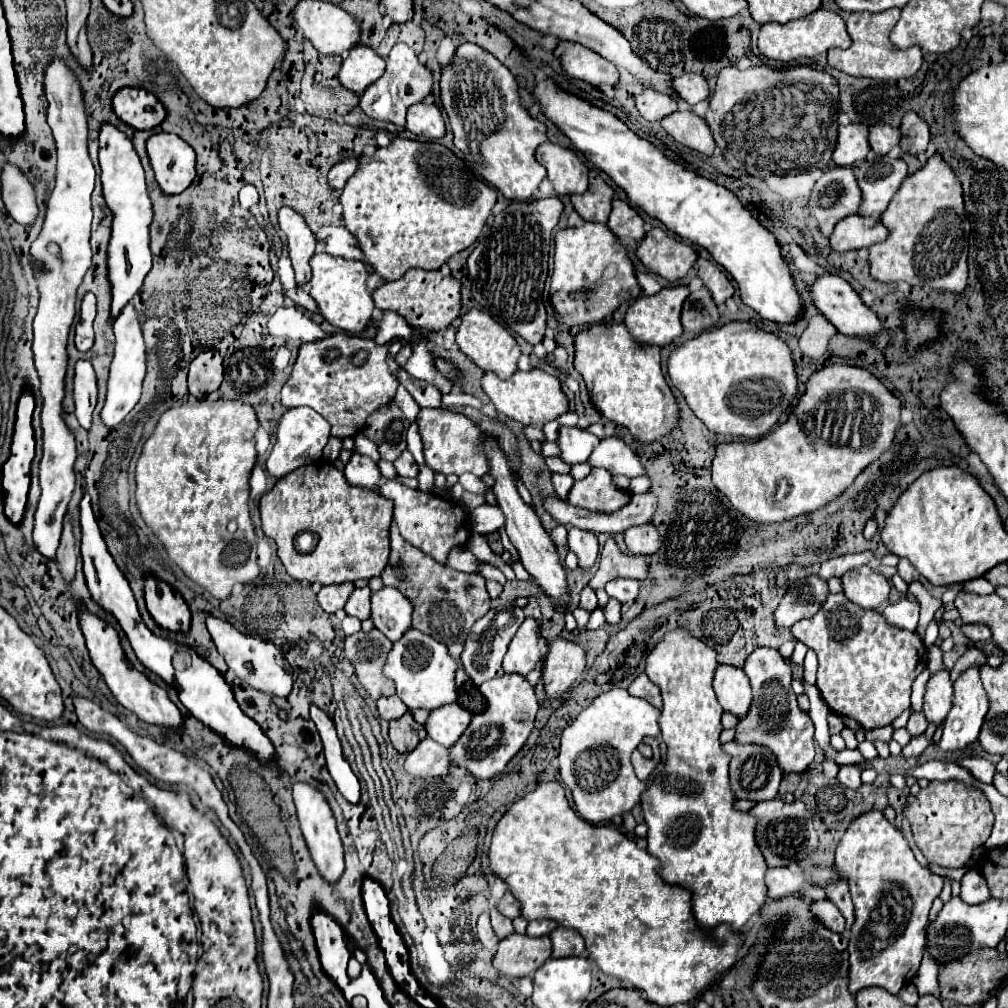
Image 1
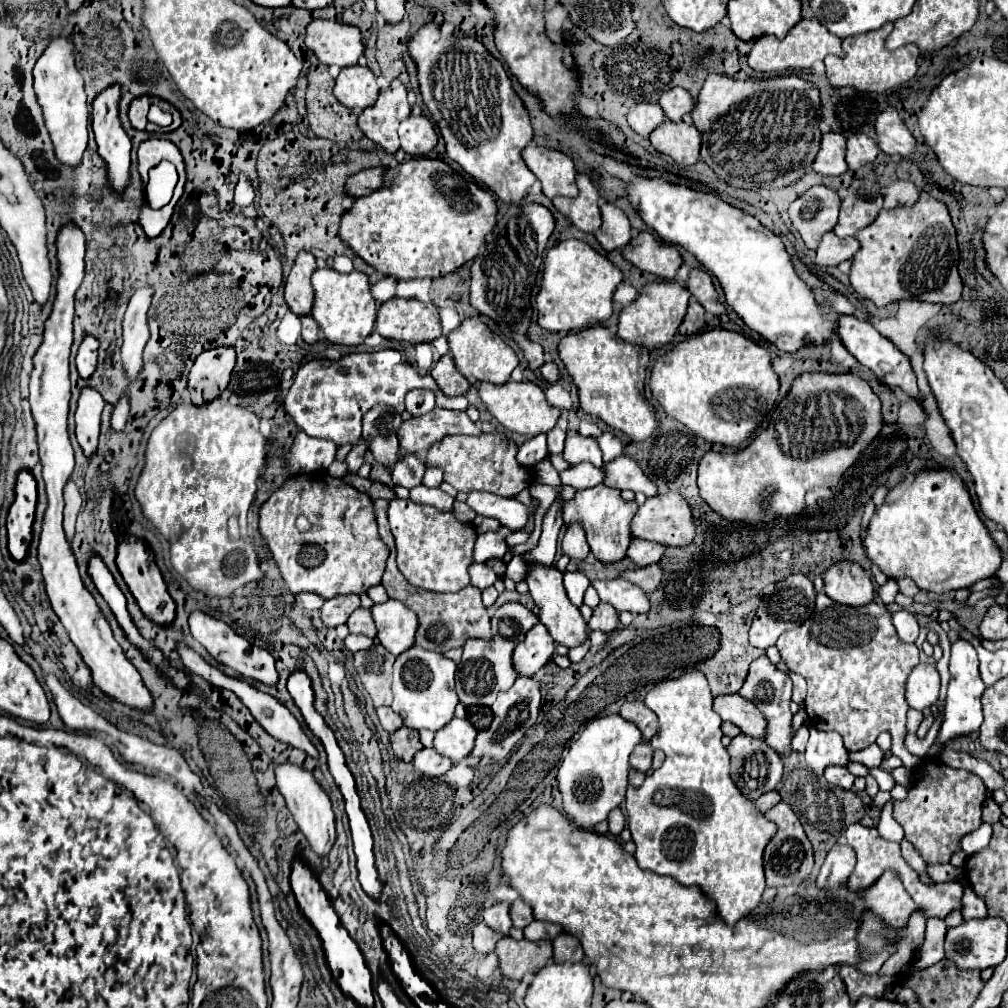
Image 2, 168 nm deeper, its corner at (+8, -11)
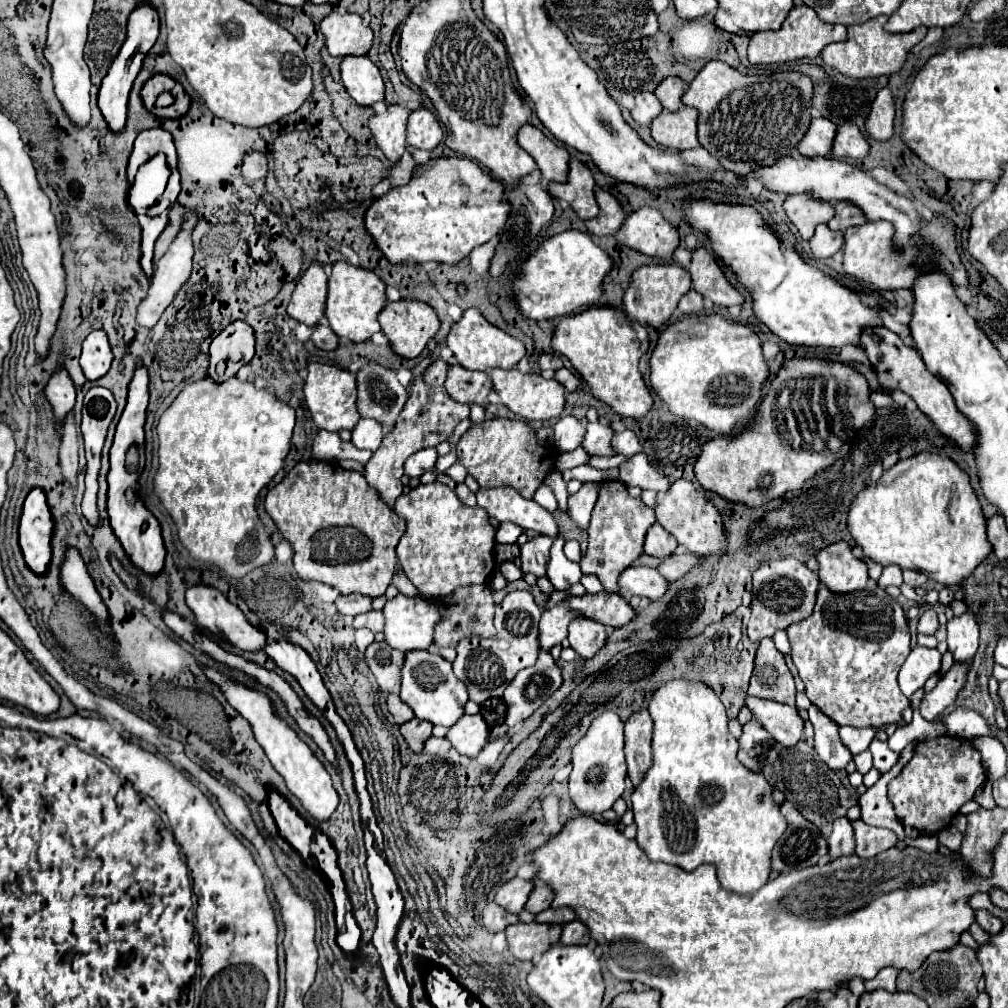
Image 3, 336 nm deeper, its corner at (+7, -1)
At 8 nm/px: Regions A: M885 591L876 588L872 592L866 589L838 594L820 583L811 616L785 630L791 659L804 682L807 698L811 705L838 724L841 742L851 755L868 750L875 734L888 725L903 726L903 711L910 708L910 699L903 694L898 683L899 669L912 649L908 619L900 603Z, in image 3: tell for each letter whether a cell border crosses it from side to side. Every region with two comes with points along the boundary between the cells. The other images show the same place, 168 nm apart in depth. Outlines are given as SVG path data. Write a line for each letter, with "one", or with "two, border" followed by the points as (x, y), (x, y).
A: two, border (838, 726), (845, 724), (854, 727), (882, 726), (884, 728)

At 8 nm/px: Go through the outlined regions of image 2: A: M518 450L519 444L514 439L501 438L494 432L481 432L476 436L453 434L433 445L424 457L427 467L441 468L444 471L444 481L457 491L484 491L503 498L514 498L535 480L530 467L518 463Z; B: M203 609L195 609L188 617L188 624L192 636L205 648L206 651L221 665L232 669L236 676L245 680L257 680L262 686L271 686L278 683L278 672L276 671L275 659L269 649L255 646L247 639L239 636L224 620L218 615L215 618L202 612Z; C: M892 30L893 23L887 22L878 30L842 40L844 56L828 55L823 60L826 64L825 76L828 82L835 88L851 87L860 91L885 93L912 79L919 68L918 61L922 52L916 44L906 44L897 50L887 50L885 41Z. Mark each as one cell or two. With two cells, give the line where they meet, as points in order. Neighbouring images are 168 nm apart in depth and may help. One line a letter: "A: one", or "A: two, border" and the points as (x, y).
A: one
B: one
C: one

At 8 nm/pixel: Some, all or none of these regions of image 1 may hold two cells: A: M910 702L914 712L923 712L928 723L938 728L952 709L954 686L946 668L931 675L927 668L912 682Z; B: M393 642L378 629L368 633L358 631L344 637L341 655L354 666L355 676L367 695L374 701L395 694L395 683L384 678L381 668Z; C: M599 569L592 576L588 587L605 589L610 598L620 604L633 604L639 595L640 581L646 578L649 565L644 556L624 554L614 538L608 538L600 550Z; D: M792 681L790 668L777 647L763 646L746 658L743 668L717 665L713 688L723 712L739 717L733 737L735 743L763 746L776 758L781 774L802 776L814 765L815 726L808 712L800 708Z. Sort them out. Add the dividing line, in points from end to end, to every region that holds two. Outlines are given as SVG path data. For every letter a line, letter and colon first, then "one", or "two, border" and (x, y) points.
A: two, border (931, 675), (924, 686), (925, 693), (923, 695), (922, 711)
B: one
C: two, border (639, 581), (636, 578), (630, 577), (612, 578), (603, 588)
D: two, border (743, 668), (742, 670), (749, 682), (751, 699), (747, 710), (739, 718)

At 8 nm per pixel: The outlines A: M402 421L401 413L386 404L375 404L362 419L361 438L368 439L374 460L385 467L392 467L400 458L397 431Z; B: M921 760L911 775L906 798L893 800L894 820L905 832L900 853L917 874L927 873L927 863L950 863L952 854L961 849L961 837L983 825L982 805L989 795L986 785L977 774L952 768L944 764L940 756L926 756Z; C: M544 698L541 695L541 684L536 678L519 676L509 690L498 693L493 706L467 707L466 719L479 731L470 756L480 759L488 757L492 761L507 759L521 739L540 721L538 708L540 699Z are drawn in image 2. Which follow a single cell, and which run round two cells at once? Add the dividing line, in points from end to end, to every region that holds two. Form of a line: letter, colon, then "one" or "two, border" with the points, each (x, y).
A: one
B: two, border (904, 838), (912, 844), (926, 863)
C: two, border (491, 707), (493, 718), (489, 726), (479, 732)

